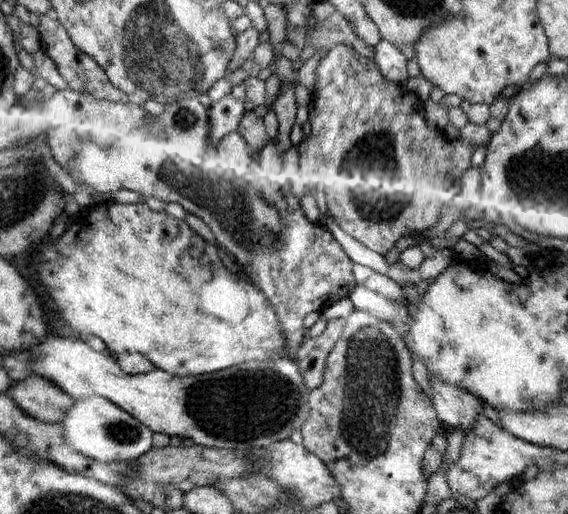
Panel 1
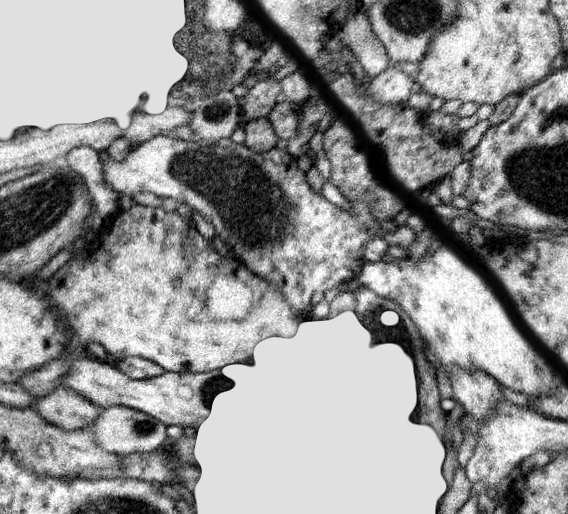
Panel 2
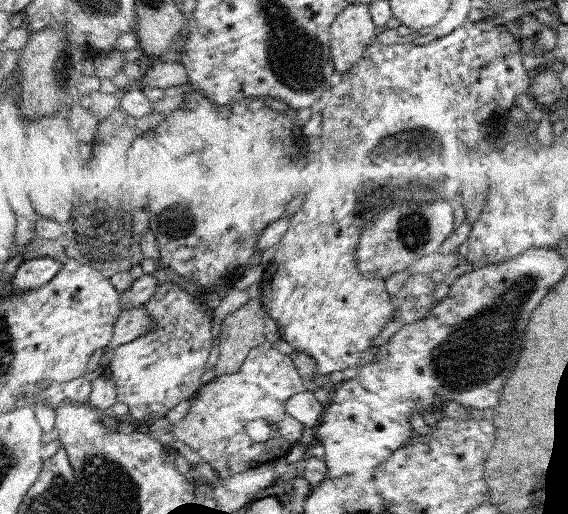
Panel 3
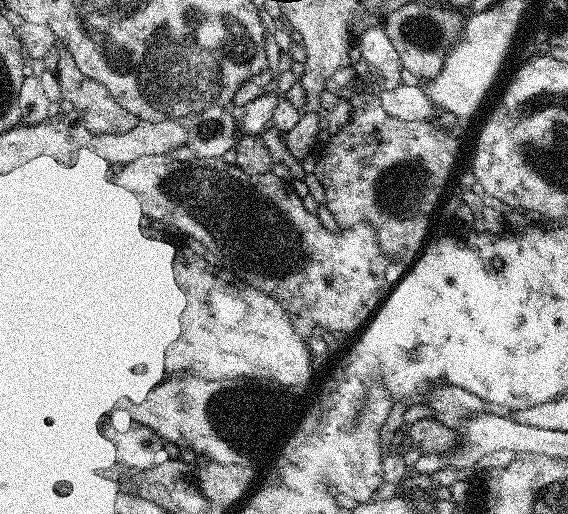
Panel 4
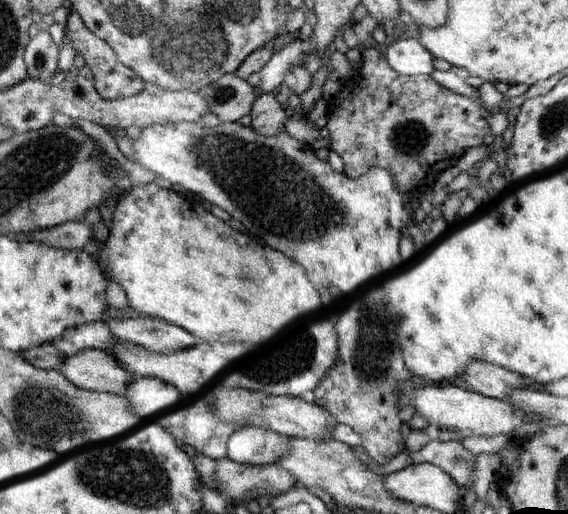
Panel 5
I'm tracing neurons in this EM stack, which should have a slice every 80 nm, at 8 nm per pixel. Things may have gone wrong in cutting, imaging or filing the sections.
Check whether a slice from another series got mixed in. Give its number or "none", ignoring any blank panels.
3

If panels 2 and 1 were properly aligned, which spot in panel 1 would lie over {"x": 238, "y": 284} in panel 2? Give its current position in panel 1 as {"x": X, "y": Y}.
{"x": 238, "y": 289}

